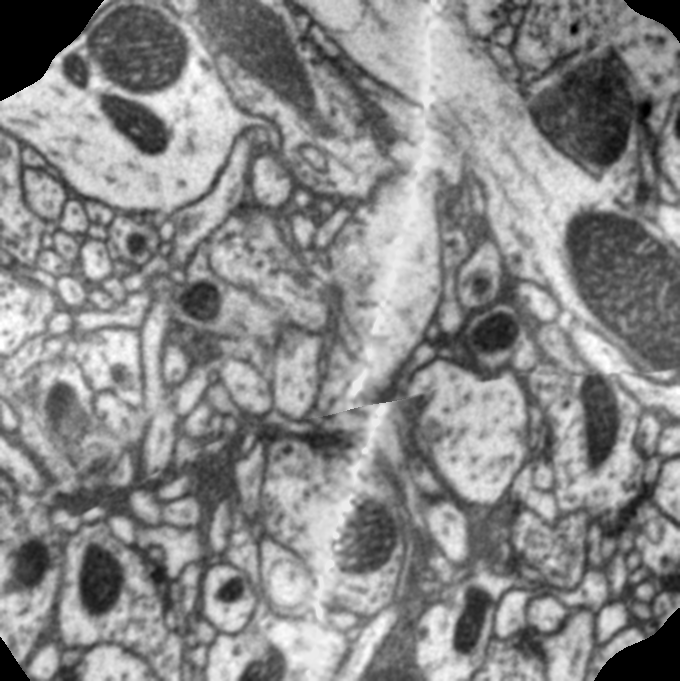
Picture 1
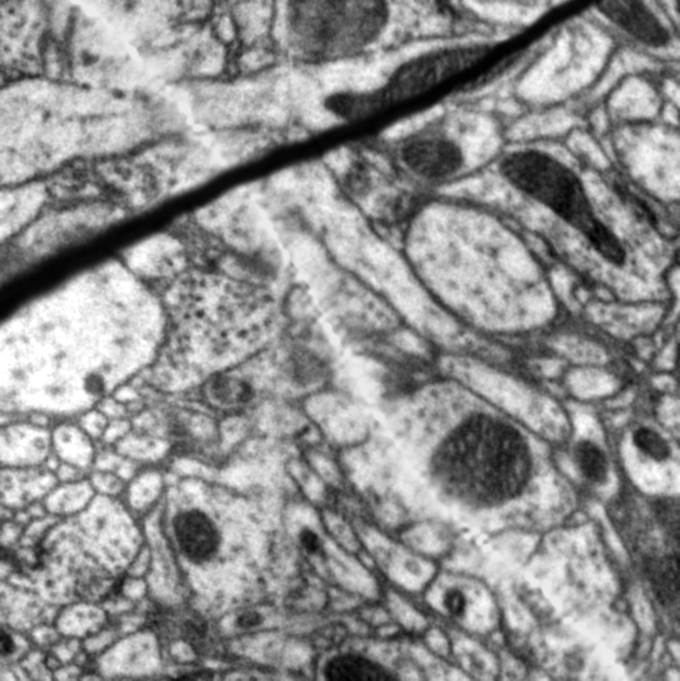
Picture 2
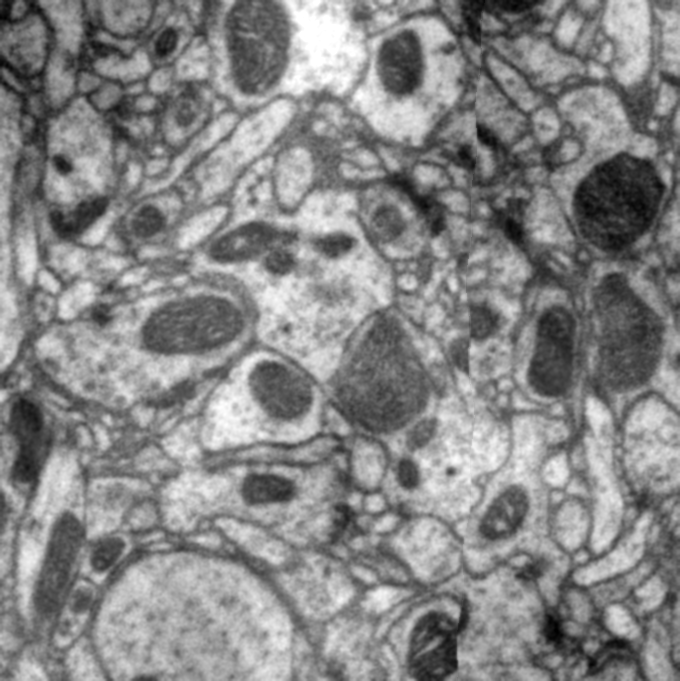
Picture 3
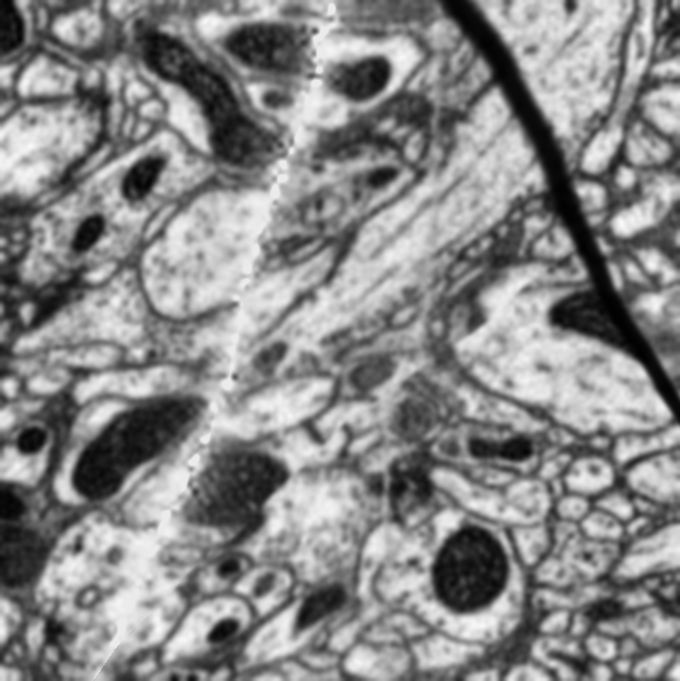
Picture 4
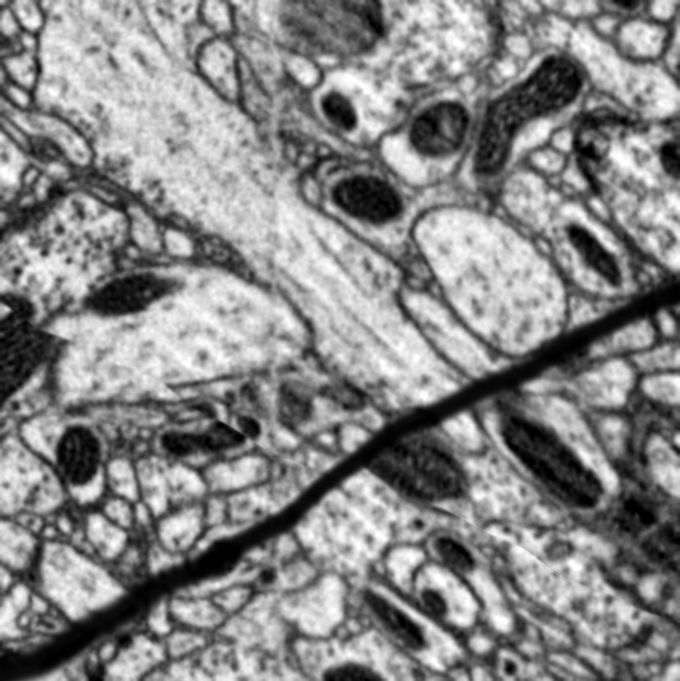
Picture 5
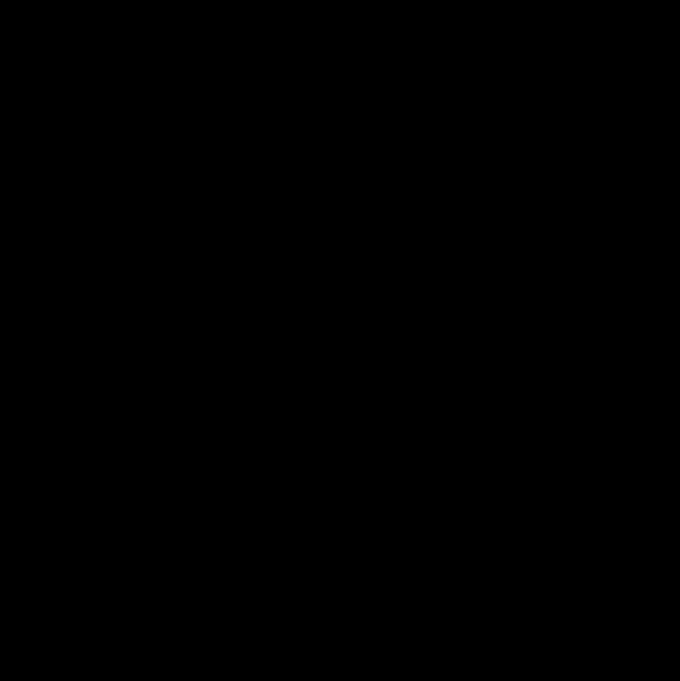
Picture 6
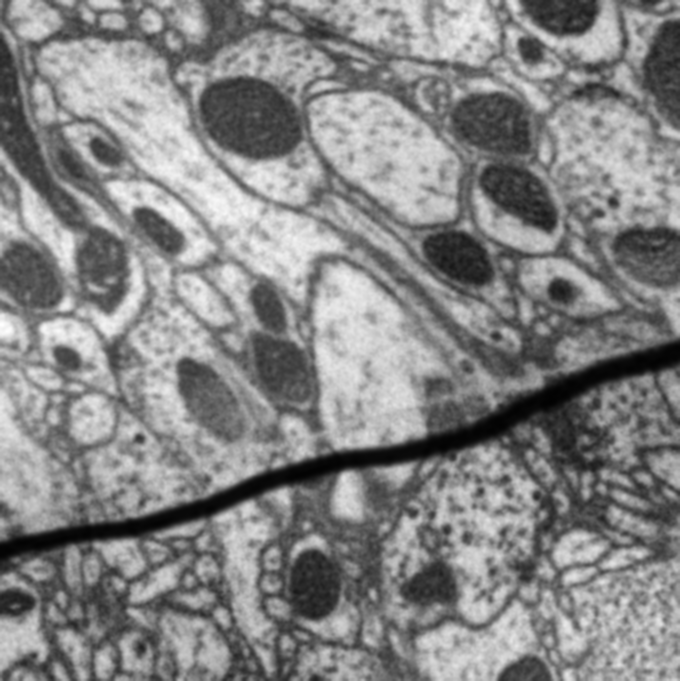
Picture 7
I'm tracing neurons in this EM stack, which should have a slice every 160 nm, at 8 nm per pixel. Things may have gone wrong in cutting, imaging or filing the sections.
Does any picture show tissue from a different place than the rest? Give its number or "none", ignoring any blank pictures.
3

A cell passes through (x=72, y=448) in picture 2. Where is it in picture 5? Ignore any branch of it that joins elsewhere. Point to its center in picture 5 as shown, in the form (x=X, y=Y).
(x=121, y=480)

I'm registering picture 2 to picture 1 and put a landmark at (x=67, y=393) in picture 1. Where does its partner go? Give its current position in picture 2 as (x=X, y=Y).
(x=213, y=564)

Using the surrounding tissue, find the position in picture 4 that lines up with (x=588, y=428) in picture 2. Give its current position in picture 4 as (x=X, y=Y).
(x=106, y=414)

